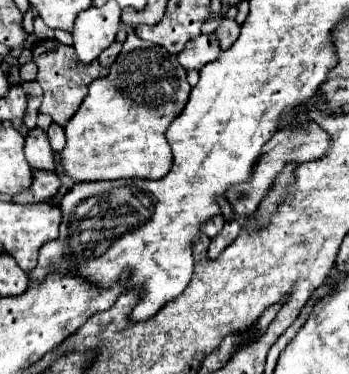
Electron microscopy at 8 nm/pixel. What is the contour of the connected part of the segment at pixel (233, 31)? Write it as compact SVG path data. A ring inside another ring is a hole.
M226 7L222 9L222 23L220 23L220 27L216 29L216 35L218 35L218 39L220 39L220 47L222 49L228 49L236 39L238 39L238 35L240 35L240 27L236 25L236 21L228 21L226 19Z

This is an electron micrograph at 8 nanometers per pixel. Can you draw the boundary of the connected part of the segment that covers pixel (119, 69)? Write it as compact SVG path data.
M128 31L128 39L110 67L108 77L90 85L86 99L76 115L64 127L66 147L62 151L62 167L74 181L104 181L104 179L162 179L172 169L172 149L166 141L166 129L182 113L190 95L186 81L186 69L178 65L176 55L164 47L142 41L134 31Z

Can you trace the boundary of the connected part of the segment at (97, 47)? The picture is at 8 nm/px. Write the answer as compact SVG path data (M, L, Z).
M108 1L104 7L90 7L78 15L74 25L74 49L82 63L98 59L98 55L108 49L120 29L120 5Z

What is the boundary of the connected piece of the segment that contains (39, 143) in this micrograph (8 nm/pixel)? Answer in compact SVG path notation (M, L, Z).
M42 129L30 131L26 137L26 159L32 165L32 169L42 169L42 171L54 171L56 169L56 159L54 151L50 147L50 141Z

